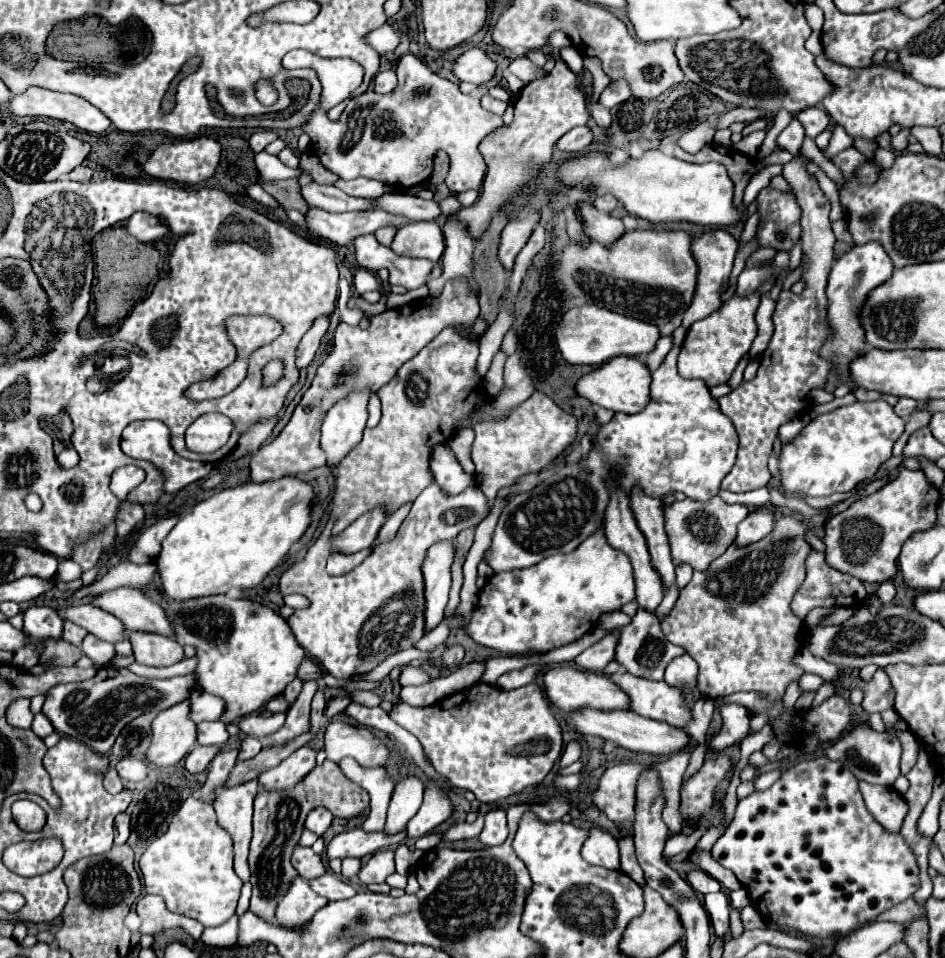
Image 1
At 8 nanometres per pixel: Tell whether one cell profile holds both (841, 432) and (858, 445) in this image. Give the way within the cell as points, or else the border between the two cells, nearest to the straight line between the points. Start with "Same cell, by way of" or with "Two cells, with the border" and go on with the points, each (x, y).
Same cell, by way of (852, 448)

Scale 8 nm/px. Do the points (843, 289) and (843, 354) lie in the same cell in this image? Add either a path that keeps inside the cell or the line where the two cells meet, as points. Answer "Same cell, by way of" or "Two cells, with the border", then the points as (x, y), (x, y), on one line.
Same cell, by way of (844, 322)

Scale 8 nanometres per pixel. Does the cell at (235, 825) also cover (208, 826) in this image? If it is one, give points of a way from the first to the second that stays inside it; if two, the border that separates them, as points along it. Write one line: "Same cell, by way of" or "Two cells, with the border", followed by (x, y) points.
Two cells, with the border (212, 803), (219, 824), (222, 826), (222, 829), (227, 830), (228, 835), (231, 835), (231, 838), (233, 839), (233, 844)

